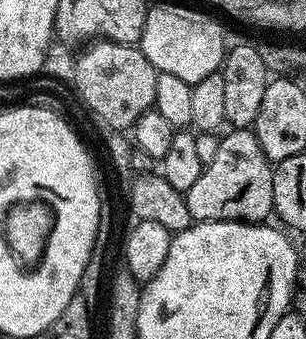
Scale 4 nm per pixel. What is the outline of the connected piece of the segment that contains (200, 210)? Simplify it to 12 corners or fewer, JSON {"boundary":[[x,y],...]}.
{"boundary":[[253,129],[221,135],[184,192],[194,222],[265,223],[272,163]]}

